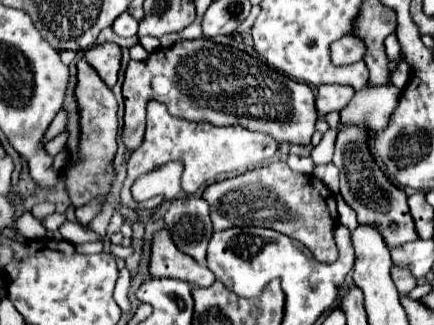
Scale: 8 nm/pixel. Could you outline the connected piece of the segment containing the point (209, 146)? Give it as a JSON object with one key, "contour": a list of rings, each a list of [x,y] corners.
{"contour":[[[151,101],[147,105],[147,129],[143,137],[143,145],[131,153],[127,161],[127,179],[121,189],[121,205],[129,209],[155,209],[163,197],[153,197],[145,203],[137,203],[131,199],[131,185],[133,181],[153,171],[155,167],[161,167],[170,161],[183,163],[183,175],[181,175],[181,189],[187,195],[193,195],[197,189],[205,189],[211,183],[217,183],[229,175],[241,175],[251,169],[261,167],[263,161],[275,157],[279,151],[279,143],[269,137],[269,133],[257,133],[249,131],[241,125],[227,125],[227,127],[215,127],[211,123],[195,123],[187,119],[177,119],[169,115],[165,105],[159,101]]]}

